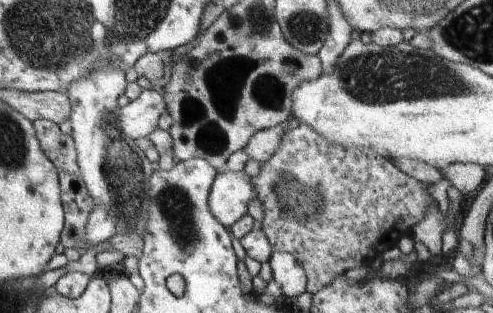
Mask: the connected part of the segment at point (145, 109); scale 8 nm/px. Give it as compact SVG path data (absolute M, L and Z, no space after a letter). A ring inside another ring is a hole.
M150 86L142 90L138 99L118 109L116 123L132 139L142 139L158 129L158 119L167 113L165 97Z

